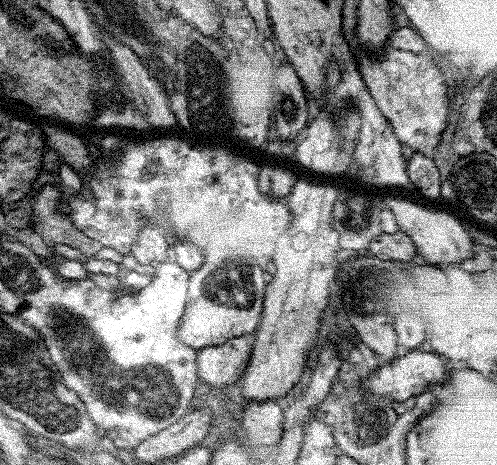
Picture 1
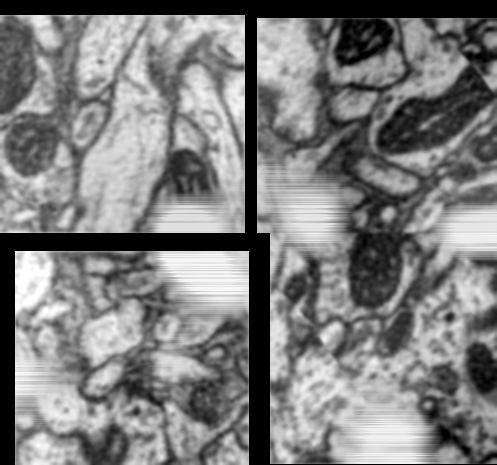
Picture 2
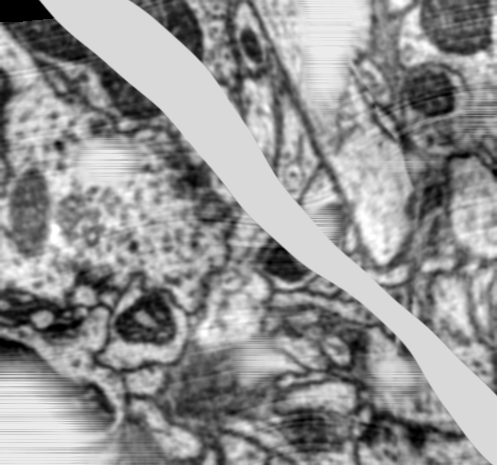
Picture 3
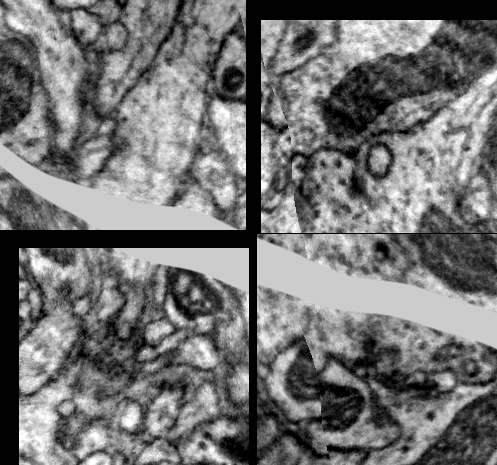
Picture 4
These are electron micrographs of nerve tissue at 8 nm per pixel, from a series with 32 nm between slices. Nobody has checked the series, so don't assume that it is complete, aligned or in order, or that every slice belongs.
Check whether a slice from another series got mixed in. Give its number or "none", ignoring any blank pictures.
none

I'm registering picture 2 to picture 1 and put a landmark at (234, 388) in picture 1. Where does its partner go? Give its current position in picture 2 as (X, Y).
(328, 130)

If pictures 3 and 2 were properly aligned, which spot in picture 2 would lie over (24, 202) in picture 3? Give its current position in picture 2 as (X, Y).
(488, 366)

